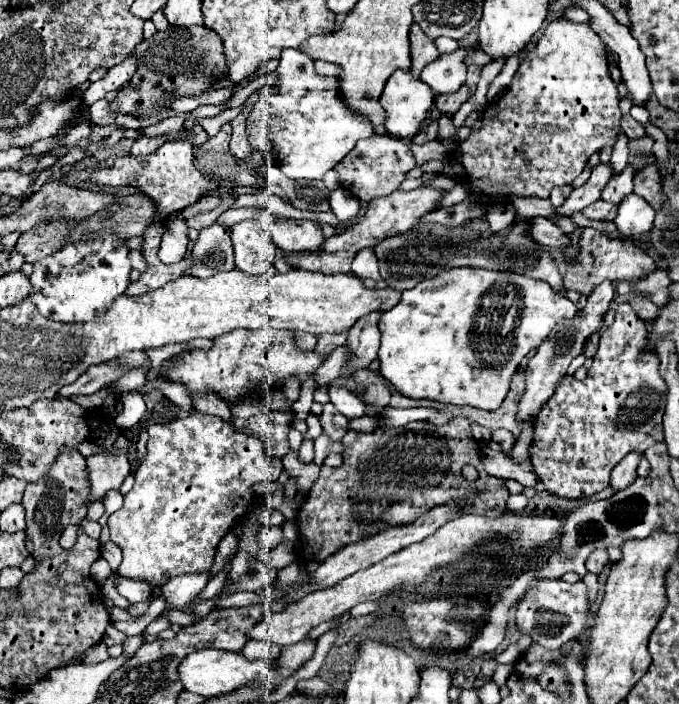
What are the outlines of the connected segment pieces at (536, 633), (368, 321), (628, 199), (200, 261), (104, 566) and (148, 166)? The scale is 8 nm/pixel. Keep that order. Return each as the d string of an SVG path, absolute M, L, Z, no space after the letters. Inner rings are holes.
M549 578L537 580L533 588L529 588L519 602L517 626L523 634L531 634L533 642L549 650L559 648L565 642L579 638L587 630L587 626L591 626L593 614L587 598L589 598L589 590L581 580L575 584L567 584L563 580L549 580Z
M371 312L363 316L361 320L357 320L357 324L349 330L347 346L355 358L351 358L347 372L343 372L343 376L353 374L353 370L357 368L369 366L377 358L379 340L381 340L379 318L381 318L381 312Z
M629 194L619 202L615 226L623 238L639 236L651 230L655 210L637 194Z
M221 224L203 228L199 240L193 246L193 256L195 264L187 270L187 274L197 278L207 278L219 270L235 268L229 228Z
M99 558L99 560L91 566L91 578L93 578L95 582L103 582L111 572L113 572L113 570L109 568L109 562L107 562L105 558Z
M183 140L165 142L151 156L117 158L113 168L93 172L91 182L103 184L103 186L127 186L131 182L131 186L135 186L143 194L151 196L159 204L163 214L173 214L175 210L183 210L185 206L197 202L205 190L218 188L217 182L209 182L209 178L193 166L193 146L189 142L183 142Z

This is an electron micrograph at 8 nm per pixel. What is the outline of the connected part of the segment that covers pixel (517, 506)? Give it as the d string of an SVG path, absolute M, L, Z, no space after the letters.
M523 492L521 494L511 494L509 500L507 500L507 508L517 512L517 510L523 510L527 506L527 502L529 502L529 498Z

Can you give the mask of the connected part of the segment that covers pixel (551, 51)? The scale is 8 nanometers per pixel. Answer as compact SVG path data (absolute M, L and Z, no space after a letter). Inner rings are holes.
M565 18L553 20L537 44L527 52L507 92L483 110L481 128L471 130L467 140L453 144L453 148L461 148L461 166L467 174L459 182L471 196L483 202L513 198L547 200L555 186L571 184L583 172L593 152L615 142L621 132L621 110L617 102L617 82L609 74L607 48L601 38L589 28L589 24L575 24Z

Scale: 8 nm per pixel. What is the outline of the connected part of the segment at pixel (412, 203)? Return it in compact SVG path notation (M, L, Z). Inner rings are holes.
M415 188L411 192L393 192L385 198L377 198L371 200L367 206L367 212L361 216L361 222L353 224L351 228L339 228L335 230L335 234L331 238L325 240L325 244L321 244L321 252L305 252L305 256L285 256L285 252L279 252L279 258L287 260L287 264L291 268L303 268L303 270L313 270L313 272L323 272L323 274L339 274L339 272L349 272L351 270L351 262L355 258L355 254L361 248L367 246L377 246L385 236L395 236L397 232L407 232L409 228L415 226L415 222L435 210L435 204L441 200L443 192L433 190L433 188Z

